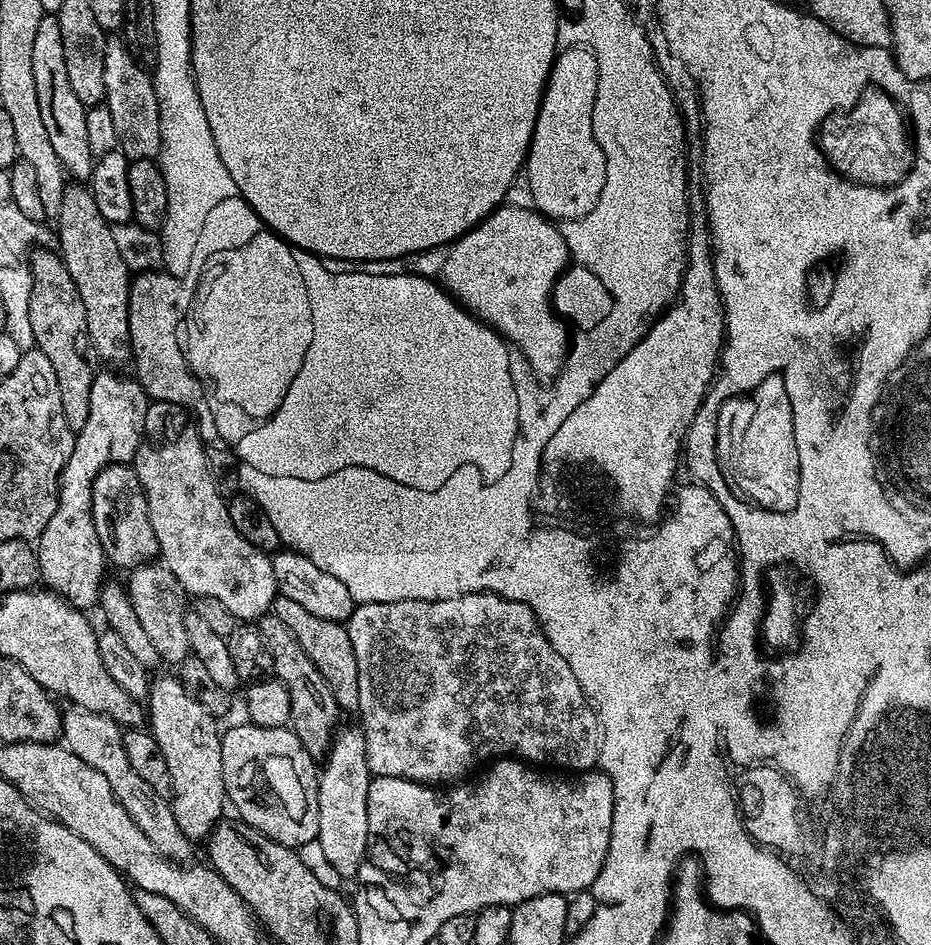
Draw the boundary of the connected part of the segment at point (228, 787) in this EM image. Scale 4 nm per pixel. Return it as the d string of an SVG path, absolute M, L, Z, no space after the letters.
M241 722L237 728L232 728L229 732L225 731L220 737L220 745L222 746L222 774L224 775L224 791L227 799L234 807L240 811L239 819L243 823L249 824L257 832L260 832L263 836L268 836L274 842L284 844L290 849L298 850L306 842L316 839L318 834L318 786L320 781L318 779L318 764L317 761L311 756L306 749L302 746L302 742L296 736L296 733L292 731L291 727L286 728L263 728L257 724L250 724L247 722Z

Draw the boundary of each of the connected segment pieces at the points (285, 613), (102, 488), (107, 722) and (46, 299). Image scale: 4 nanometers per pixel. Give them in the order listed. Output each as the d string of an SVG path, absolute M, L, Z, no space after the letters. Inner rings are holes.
M282 595L276 597L274 614L290 629L290 634L294 634L294 638L298 638L298 646L302 646L302 650L306 650L310 662L314 662L314 666L318 666L318 674L322 674L322 678L326 678L326 686L330 686L336 699L336 705L345 713L359 713L358 662L354 654L354 642L350 642L347 627L338 620L317 618L315 614L310 614L310 610L306 610L298 602L293 602L292 599Z
M110 464L96 475L92 487L92 513L104 555L123 570L143 568L160 556L154 526L150 526L150 510L146 494L140 485L135 467L128 464Z
M83 710L65 711L62 716L62 740L63 743L86 766L94 766L110 782L110 790L118 798L118 802L134 818L134 826L150 838L154 850L158 850L166 859L173 862L188 862L193 859L192 848L194 842L182 834L178 821L174 819L174 810L171 803L165 797L160 796L147 782L145 782L130 766L130 758L126 758L124 749L124 732L121 725L116 724L109 716L103 716L97 712ZM189 859L189 860L188 860Z
M55 251L52 252L31 253L32 289L28 317L30 328L34 330L36 348L50 358L54 378L58 378L58 394L62 397L66 422L73 433L78 433L90 418L90 394L98 364L94 359L90 330L86 330L86 306L82 306L78 286L74 286L74 278L70 278L70 270L66 270L63 259Z

